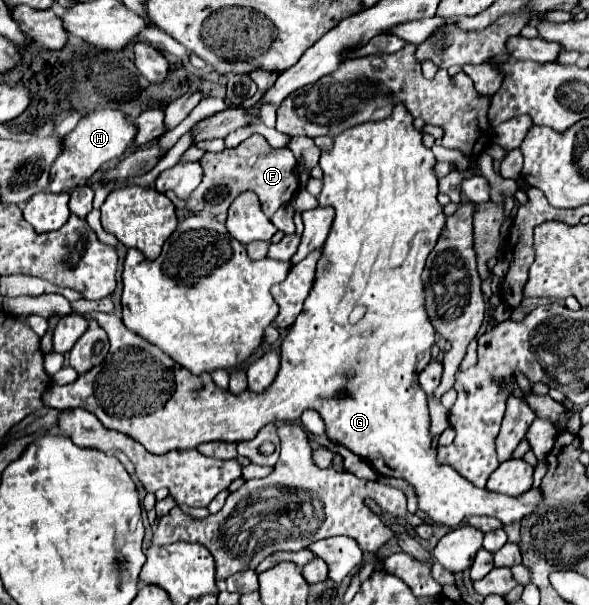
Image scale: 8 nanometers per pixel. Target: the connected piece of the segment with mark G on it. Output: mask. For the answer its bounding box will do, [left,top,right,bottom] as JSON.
[46,104,544,528]

